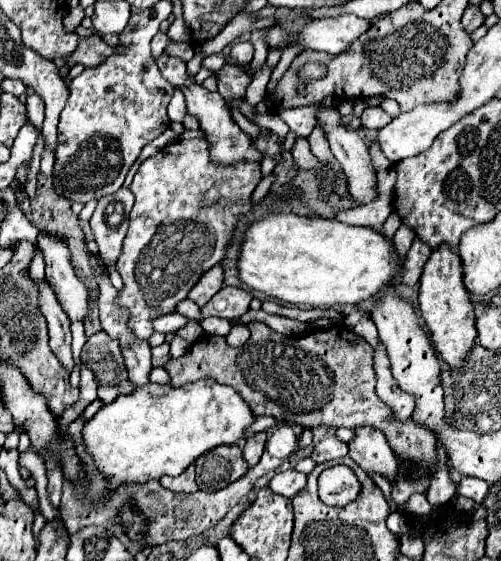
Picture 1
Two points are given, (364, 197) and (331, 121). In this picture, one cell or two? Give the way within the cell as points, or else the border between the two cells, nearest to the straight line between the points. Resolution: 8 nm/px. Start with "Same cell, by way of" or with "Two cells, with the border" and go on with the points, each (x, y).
Same cell, by way of (354, 160)

